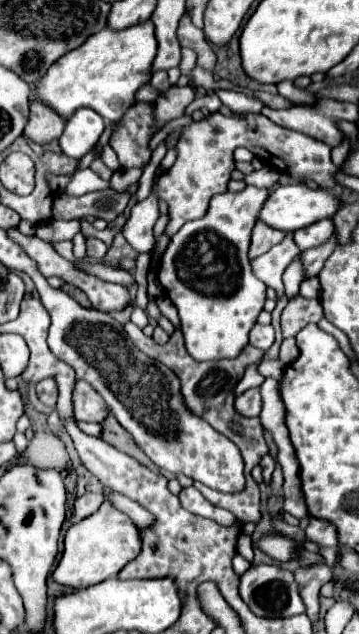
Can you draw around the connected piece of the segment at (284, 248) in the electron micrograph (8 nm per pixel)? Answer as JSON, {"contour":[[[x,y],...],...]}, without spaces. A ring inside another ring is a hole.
{"contour":[[[286,233],[280,245],[274,245],[264,255],[256,257],[252,263],[252,271],[256,277],[260,277],[268,287],[274,287],[278,297],[284,293],[282,285],[282,273],[286,265],[300,253],[300,249],[294,245],[294,233]]]}

